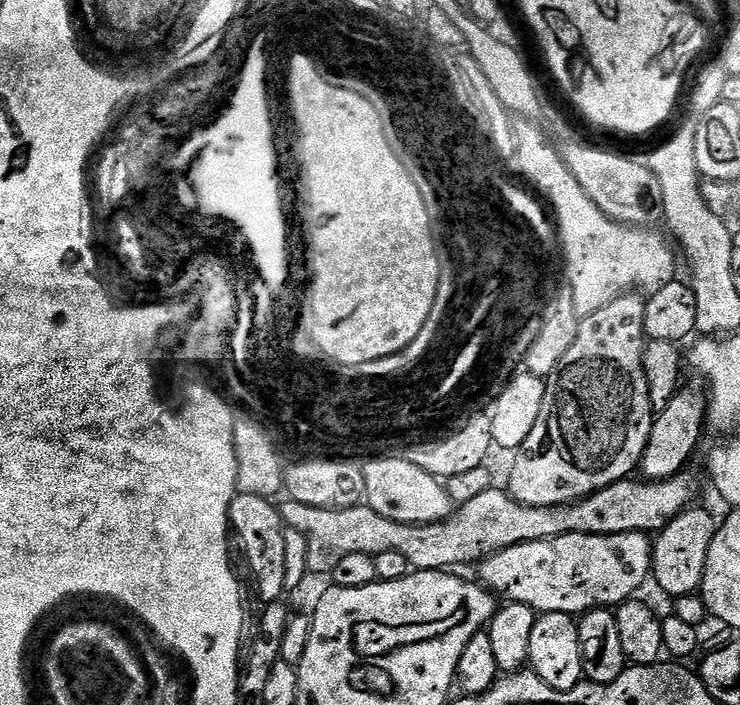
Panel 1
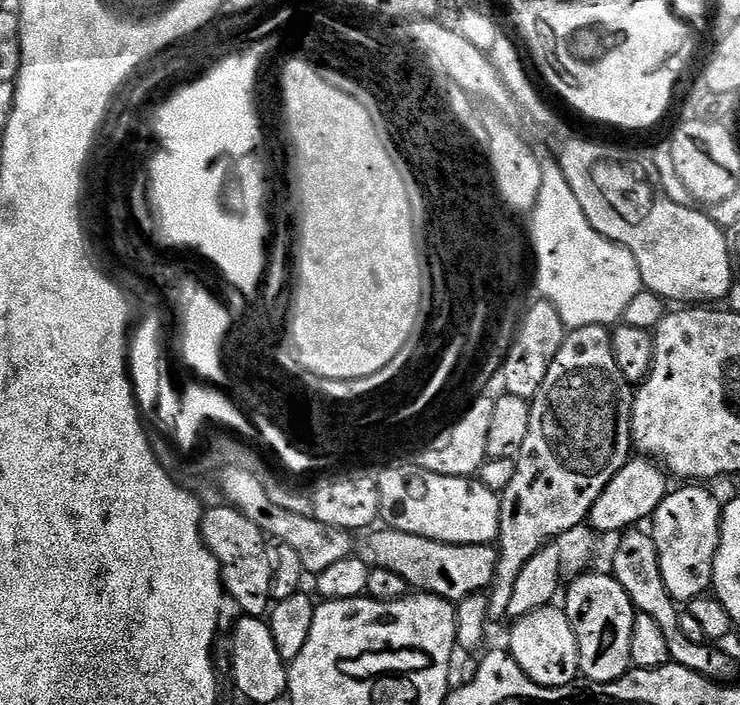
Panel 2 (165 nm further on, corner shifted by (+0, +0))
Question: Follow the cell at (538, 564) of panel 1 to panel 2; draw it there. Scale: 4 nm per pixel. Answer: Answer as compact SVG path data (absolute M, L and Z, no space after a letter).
M387 526L381 532L367 533L362 558L372 568L394 570L398 578L407 582L409 589L419 590L429 596L441 596L444 600L459 602L470 594L491 589L496 578L498 552L487 544L447 544L422 538L418 534L406 534Z

